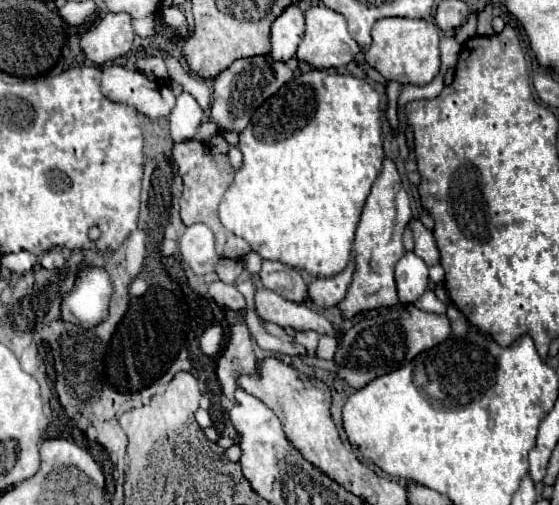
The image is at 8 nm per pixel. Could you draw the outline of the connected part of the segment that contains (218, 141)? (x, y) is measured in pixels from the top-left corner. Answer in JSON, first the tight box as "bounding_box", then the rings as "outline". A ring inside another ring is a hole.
{"bounding_box":[209,133,229,154],"outline":[[[216,133],[209,141],[210,149],[215,153],[227,154],[229,150],[229,144],[224,139],[224,137]]]}

